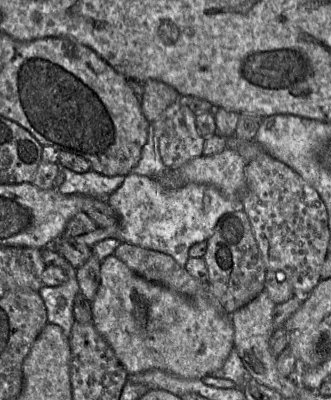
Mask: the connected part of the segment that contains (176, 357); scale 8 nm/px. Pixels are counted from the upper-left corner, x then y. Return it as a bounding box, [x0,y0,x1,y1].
[91,254,234,379]

